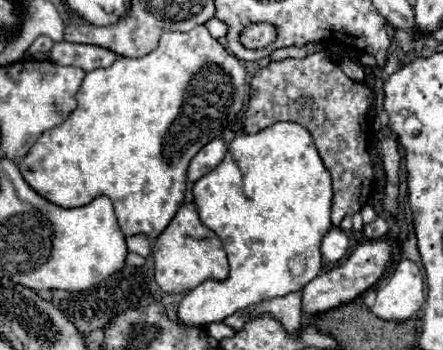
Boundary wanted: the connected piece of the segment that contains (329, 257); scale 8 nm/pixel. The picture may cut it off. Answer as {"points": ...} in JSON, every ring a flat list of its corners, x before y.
{"points":[[331,229,327,235,325,235,325,239,323,239,323,243,321,243,321,253,323,253,323,271,327,271,327,269,331,269,331,267,335,267,339,261,335,261,335,259,343,259,343,253,347,251,347,247,343,245,337,245,339,247,339,251,335,251,335,241,343,241,343,243,347,243,347,235,345,233,341,233,341,229]]}

